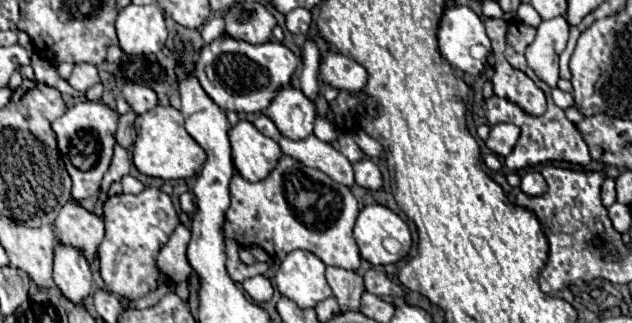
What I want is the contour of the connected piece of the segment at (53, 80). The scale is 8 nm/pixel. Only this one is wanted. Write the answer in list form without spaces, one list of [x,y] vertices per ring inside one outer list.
[[[33,54],[31,57],[31,66],[36,82],[45,82],[45,84],[57,88],[61,94],[69,94],[69,96],[73,96],[73,98],[85,98],[85,94],[81,94],[81,92],[77,92],[75,88],[71,88],[69,82],[63,80],[63,78],[57,74],[55,66],[46,58]]]

